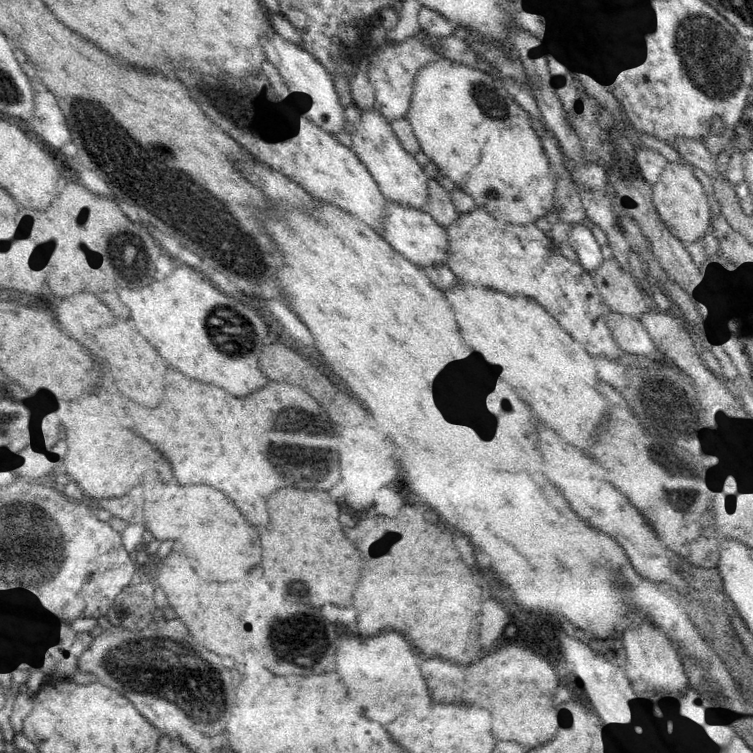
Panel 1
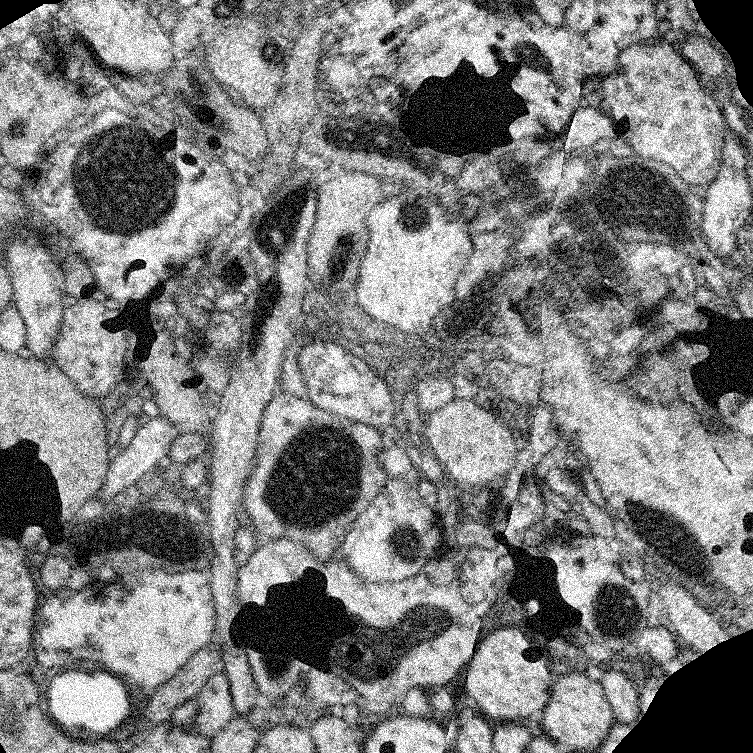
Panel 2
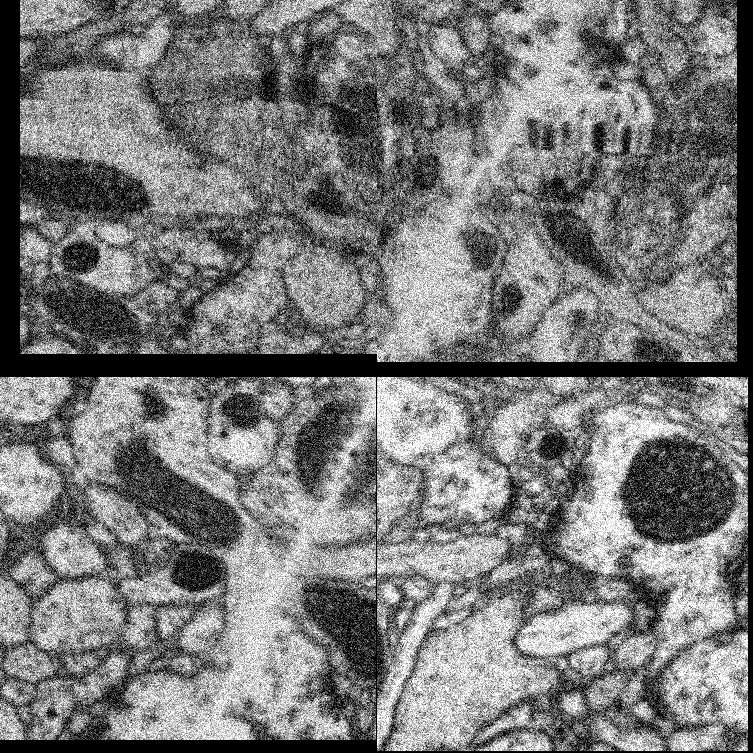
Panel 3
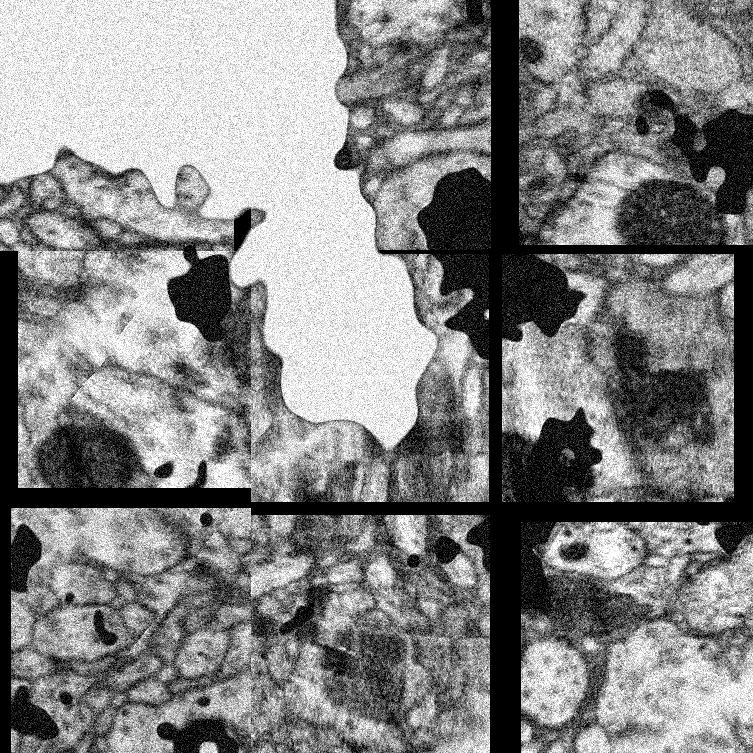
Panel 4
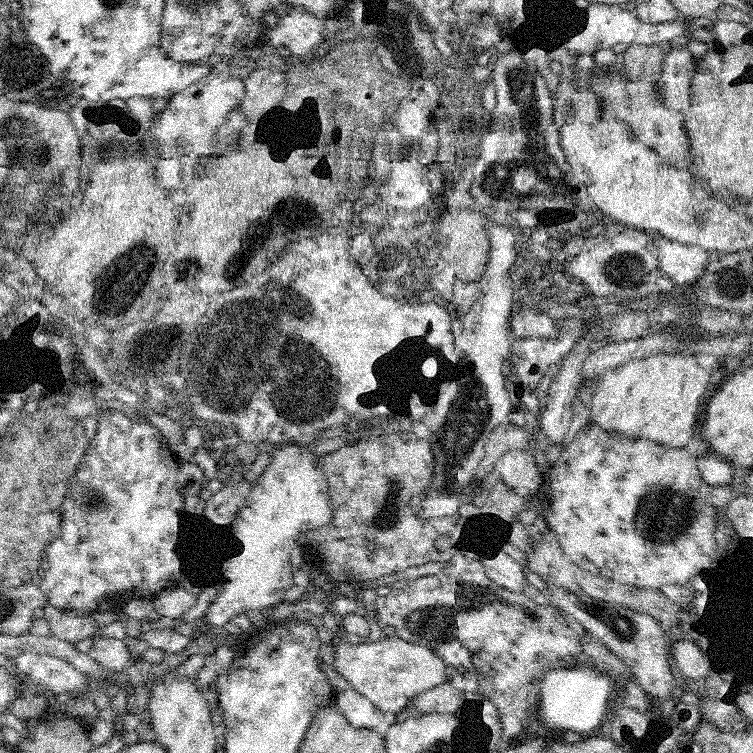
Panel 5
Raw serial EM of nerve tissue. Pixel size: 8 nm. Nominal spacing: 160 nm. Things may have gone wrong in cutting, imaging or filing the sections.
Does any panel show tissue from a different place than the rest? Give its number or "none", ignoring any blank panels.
1

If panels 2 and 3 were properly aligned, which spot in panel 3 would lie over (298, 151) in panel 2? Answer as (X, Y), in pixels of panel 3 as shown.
(602, 309)

